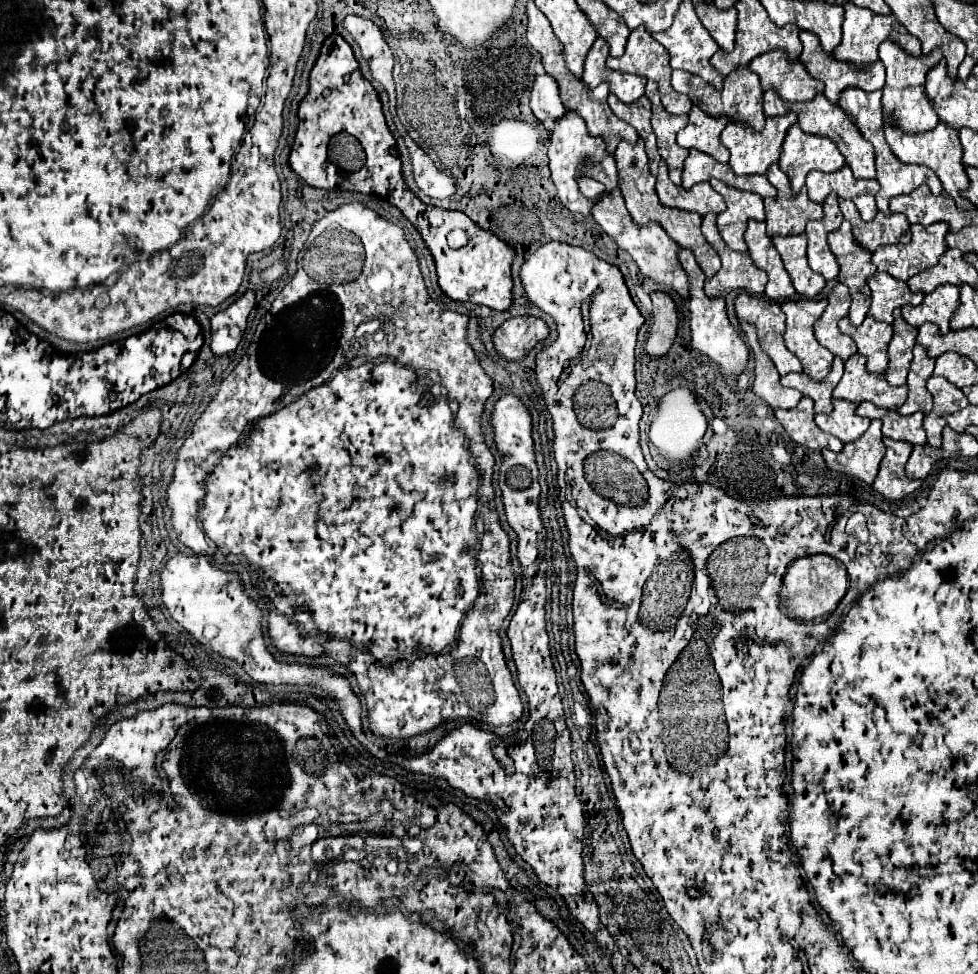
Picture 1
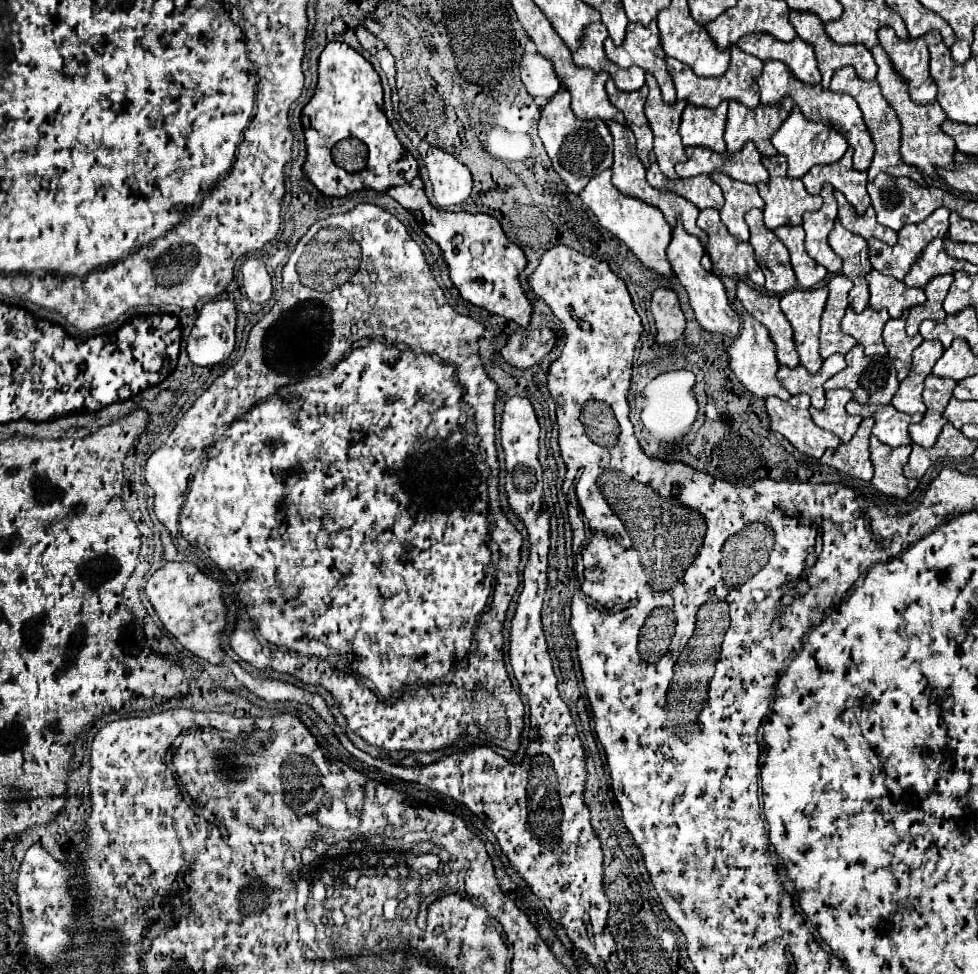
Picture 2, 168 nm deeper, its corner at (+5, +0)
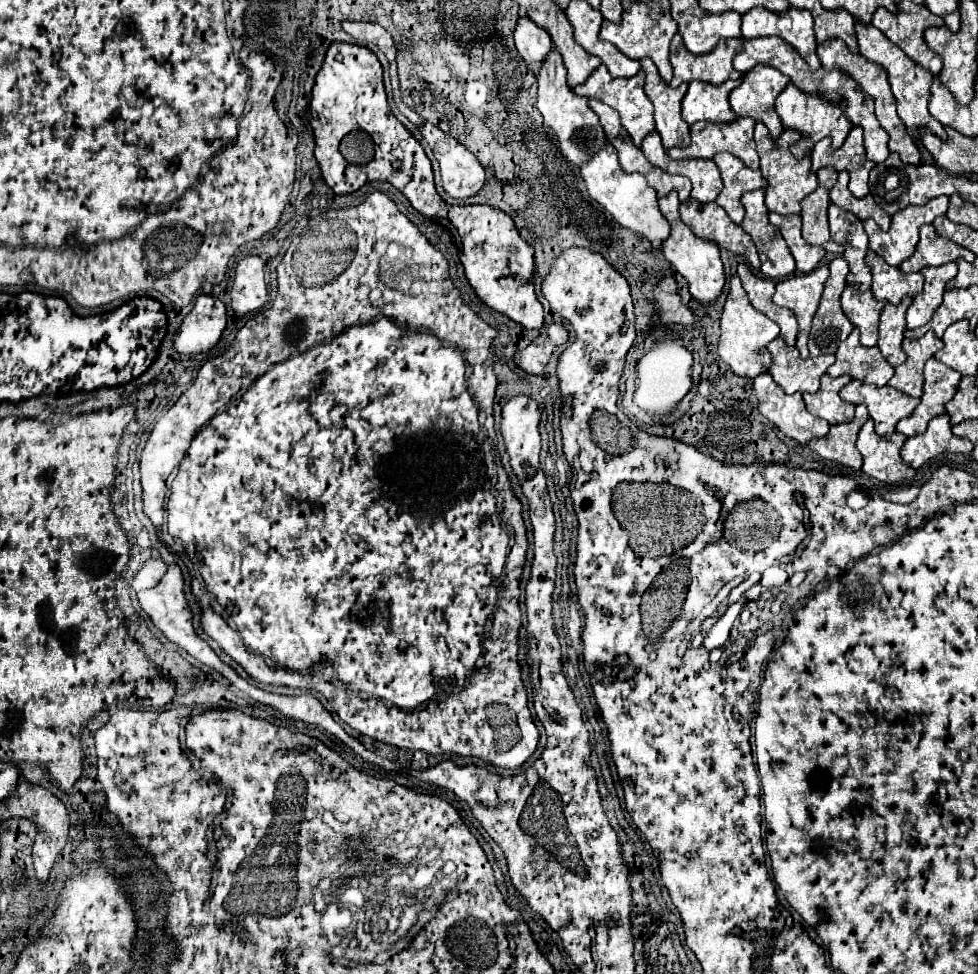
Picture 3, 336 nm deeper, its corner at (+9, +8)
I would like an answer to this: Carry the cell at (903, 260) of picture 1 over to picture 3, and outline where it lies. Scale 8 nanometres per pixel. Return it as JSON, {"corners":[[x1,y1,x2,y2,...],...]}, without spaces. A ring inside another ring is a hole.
{"corners":[[941,195,941,197,935,197,935,199,931,199,929,203,919,205,919,207,903,207,901,211,897,211,897,213,891,217,891,227,889,227,889,231,881,231,873,219,867,219,863,225,865,225,865,231,867,231,867,235,869,235,869,247,871,247,877,255,881,255,889,265,899,267,899,263,901,263,903,259,907,259,909,255,913,255,915,245,917,245,917,241,919,241,919,227,925,225,925,223,933,223,933,219,939,217,939,215,945,215,945,213,947,213,947,205,949,205,949,197]]}

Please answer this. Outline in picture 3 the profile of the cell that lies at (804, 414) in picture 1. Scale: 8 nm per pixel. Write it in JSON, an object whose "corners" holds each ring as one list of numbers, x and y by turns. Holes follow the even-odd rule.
{"corners":[[769,373,757,375,753,389,759,399,761,415,775,423,777,429,783,431,787,437,799,443,807,443,813,437,827,435,829,423,825,419,811,415,805,409,801,393,787,395,785,391,781,391,781,387,773,381]]}

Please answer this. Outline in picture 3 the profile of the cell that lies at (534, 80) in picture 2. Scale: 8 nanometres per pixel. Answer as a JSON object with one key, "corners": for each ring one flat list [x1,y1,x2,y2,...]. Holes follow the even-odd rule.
{"corners":[[519,17,515,25,515,45,519,55,537,71,545,59,545,55,553,49,549,33,533,23,529,17]]}

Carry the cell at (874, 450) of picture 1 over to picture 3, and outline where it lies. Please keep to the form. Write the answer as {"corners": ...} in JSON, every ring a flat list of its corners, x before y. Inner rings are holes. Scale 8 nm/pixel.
{"corners":[[857,405,855,411,855,419,849,423,841,423,841,425,831,425,829,433,825,437,815,437,807,443,809,449,813,449,817,455,821,455,823,459,859,469,863,459,861,453,855,447,857,441,857,431,861,429,861,425,869,419,867,407,865,405]]}

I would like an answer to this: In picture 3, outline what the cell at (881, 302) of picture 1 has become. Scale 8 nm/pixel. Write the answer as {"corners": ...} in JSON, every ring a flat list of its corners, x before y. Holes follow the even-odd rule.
{"corners":[[867,251,867,265,873,273,871,291,879,301,899,303,903,295,917,295,923,289,923,275,921,273,903,273,899,267,891,267,885,263,881,255,875,251]]}

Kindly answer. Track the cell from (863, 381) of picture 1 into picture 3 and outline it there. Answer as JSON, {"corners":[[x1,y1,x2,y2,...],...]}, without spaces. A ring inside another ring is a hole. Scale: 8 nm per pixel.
{"corners":[[853,329,853,333,839,345,835,357,837,361,827,369,827,373,833,377,847,373,853,379,873,383,877,387,887,385,887,381,893,377,893,367,885,363,885,357,879,355,877,347,863,347,859,343,857,329]]}

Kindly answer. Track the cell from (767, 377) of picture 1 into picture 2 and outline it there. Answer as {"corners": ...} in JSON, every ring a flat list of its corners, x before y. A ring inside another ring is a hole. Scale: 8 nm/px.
{"corners":[[735,301,735,311,741,317,741,331,739,331,739,335,733,339,733,343,729,347,729,359,731,359,733,373,737,375,737,379,741,381,741,385,747,391,751,391,753,395,763,397,763,399,775,395,775,397,787,401,791,395,789,395,789,391,785,391,785,387,775,377,775,373,779,369,779,363,777,363,775,347,773,347,773,341,769,339,767,329,759,321,755,321,753,315,739,301]]}

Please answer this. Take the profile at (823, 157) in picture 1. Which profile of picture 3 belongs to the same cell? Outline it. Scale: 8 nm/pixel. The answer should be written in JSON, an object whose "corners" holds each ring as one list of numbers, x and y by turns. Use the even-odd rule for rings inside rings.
{"corners":[[789,83,789,87,785,87,781,91,781,95,777,97,775,101,775,109,781,117,781,123,785,129,797,129,803,133,803,139,797,141,791,151,799,157,803,157,817,139,823,139,823,137,831,137,833,139,833,147,841,147,843,141,847,139,849,131,851,131,851,121,845,117,843,109,839,103,833,103,831,99,823,97,823,95,813,95,813,93,805,93,801,91,799,87,795,87,793,83]]}

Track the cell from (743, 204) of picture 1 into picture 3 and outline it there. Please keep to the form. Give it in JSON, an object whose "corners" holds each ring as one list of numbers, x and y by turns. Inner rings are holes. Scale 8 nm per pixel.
{"corners":[[727,151,717,153,713,157,713,161,721,169,721,177,725,183,723,191,719,193,715,203,721,205,735,223,741,223,741,219,745,215,743,205,739,201,741,195,767,185,761,175,761,169,749,169,741,159,737,159,735,155,731,155]]}

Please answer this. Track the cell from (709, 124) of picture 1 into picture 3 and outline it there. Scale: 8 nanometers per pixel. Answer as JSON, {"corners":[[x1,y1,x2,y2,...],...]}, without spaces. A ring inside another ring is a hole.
{"corners":[[741,79,737,81,725,81,721,85,711,85,711,83,703,83,703,81,691,81,689,83,689,91,683,99,683,119,693,125,697,121,713,121,713,123,731,123,733,119,737,119,737,115,731,111,729,105,729,93,733,87,737,87,741,83]]}

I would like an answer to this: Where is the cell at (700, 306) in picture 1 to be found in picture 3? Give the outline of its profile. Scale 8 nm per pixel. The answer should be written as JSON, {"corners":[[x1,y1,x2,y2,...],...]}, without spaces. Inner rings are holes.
{"corners":[[671,191,665,197,659,197,659,209,665,215,665,219,671,225,671,233,665,239,665,243,661,245,661,251,665,255,665,259,687,279,689,283,689,293,697,299,697,301,705,301,711,303,713,299,719,297,723,285,725,285,725,273,723,273,723,263,719,259,719,247,715,241,709,239,701,239,693,233,693,229,689,225,685,225,679,217,679,199,677,199,677,191]]}

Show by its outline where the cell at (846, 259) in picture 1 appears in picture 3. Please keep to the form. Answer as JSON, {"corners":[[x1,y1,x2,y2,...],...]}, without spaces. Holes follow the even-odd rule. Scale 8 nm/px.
{"corners":[[829,205,829,227,831,239,845,247,845,261,849,263,847,283,859,283,861,291,871,289,871,269,865,263,867,253,867,233,863,229,863,221,857,219,853,213,839,209,837,205]]}

